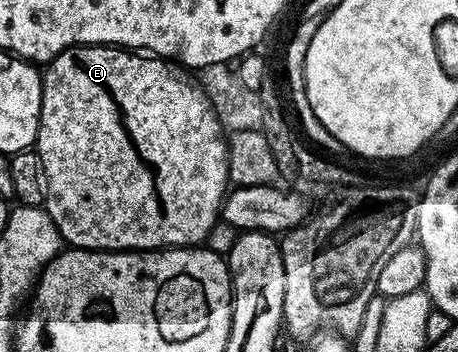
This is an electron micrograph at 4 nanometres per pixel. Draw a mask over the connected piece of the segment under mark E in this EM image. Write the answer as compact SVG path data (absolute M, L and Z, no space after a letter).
M73 46L56 56L42 74L42 107L38 121L36 149L48 176L44 209L61 234L61 241L79 250L141 252L167 248L194 248L205 243L214 225L220 221L222 201L231 185L226 159L226 134L208 96L189 69L157 56L143 56L117 46Z

